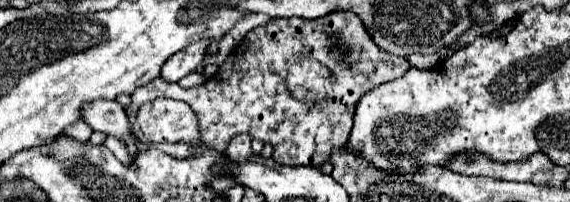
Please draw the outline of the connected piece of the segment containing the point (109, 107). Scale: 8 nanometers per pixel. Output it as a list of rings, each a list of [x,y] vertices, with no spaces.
[[[99,99],[95,103],[87,103],[87,107],[83,107],[83,121],[93,131],[103,131],[107,135],[127,141],[129,154],[133,158],[137,156],[137,147],[131,141],[131,131],[129,131],[129,123],[127,123],[129,119],[125,115],[125,109],[117,101]]]

